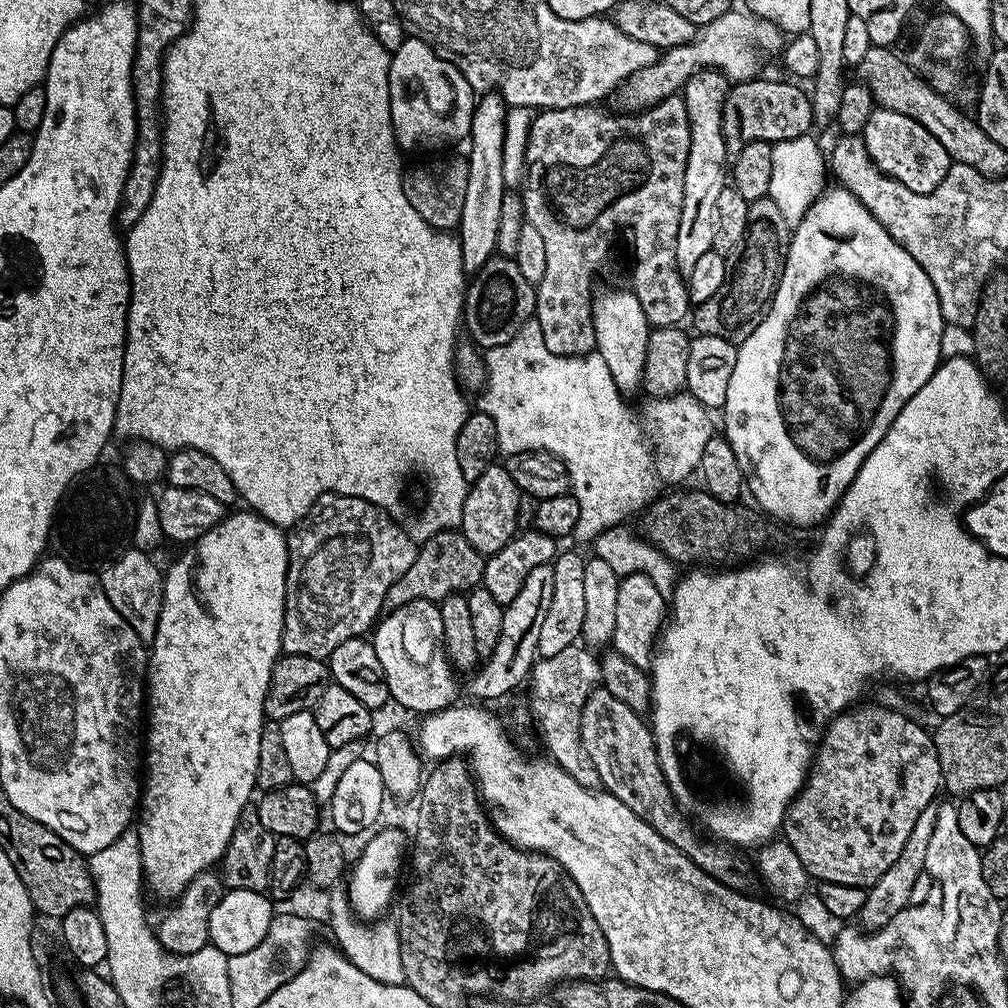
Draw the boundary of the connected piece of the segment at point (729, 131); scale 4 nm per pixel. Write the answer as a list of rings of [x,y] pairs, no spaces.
[[[741,80],[733,83],[724,103],[724,140],[729,153],[735,154],[751,140],[775,142],[807,136],[813,131],[812,98],[799,83],[779,84],[776,80]]]

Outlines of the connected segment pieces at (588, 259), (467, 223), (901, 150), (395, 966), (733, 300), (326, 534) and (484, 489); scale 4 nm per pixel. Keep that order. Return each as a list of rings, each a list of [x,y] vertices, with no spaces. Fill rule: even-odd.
[[[683,95],[667,96],[659,100],[651,108],[643,110],[624,110],[607,112],[604,106],[585,106],[583,108],[553,108],[533,115],[532,125],[529,127],[528,145],[525,148],[524,166],[526,175],[522,183],[522,199],[524,201],[524,218],[527,224],[538,229],[546,245],[546,274],[542,282],[535,285],[536,311],[534,318],[542,330],[542,338],[546,342],[546,350],[550,354],[559,356],[582,356],[593,351],[596,346],[594,322],[592,321],[592,283],[596,280],[596,271],[604,264],[604,259],[615,248],[624,248],[624,256],[628,259],[628,268],[632,271],[631,291],[636,293],[638,302],[646,314],[652,328],[675,328],[683,325],[690,316],[690,301],[685,277],[681,276],[676,261],[676,239],[678,238],[678,218],[682,218],[682,186],[684,185],[684,171],[688,157],[688,115],[684,105]]]
[[[498,94],[481,95],[472,114],[472,145],[466,151],[466,198],[462,198],[462,218],[458,229],[462,266],[468,274],[480,272],[489,258],[497,255],[498,221],[502,215],[502,198],[506,191],[503,180],[503,144],[506,142],[507,114],[508,108]]]
[[[875,107],[870,114],[870,122],[866,122],[862,139],[868,157],[876,163],[877,168],[885,176],[892,176],[902,186],[906,186],[914,194],[930,194],[946,178],[948,167],[954,163],[942,147],[942,142],[926,130],[914,118],[906,118],[906,114],[898,114],[894,110]]]
[[[333,891],[329,896],[332,897],[328,900],[328,920],[332,923],[335,947],[344,953],[344,957],[350,963],[358,966],[362,974],[370,974],[370,978],[383,984],[403,984],[399,927],[395,923],[384,924],[385,922],[376,922],[369,926],[357,919],[352,909],[348,907],[348,897],[343,891]]]
[[[767,198],[749,203],[746,222],[744,243],[736,247],[728,260],[726,282],[722,282],[714,298],[695,305],[690,316],[690,324],[696,327],[697,333],[717,335],[737,346],[754,334],[772,305],[793,233],[786,218],[782,218],[782,210],[778,210],[778,206],[774,206],[774,202]]]
[[[326,492],[324,495],[318,497],[312,506],[312,511],[300,521],[299,525],[293,527],[287,533],[288,573],[286,574],[286,614],[284,615],[284,630],[280,639],[281,649],[287,655],[327,658],[339,644],[346,642],[351,636],[363,637],[377,623],[378,617],[385,611],[384,599],[390,590],[390,586],[394,586],[394,582],[398,582],[398,578],[402,578],[402,574],[406,574],[406,570],[410,570],[410,566],[414,562],[418,551],[417,541],[413,540],[405,529],[403,532],[392,520],[395,519],[389,513],[385,512],[383,508],[374,506],[362,498],[335,496],[332,492]]]
[[[494,462],[486,470],[482,470],[482,478],[469,483],[466,502],[462,506],[459,531],[463,532],[466,542],[470,542],[470,546],[474,546],[474,550],[478,550],[486,558],[502,550],[502,546],[506,546],[506,542],[517,535],[516,519],[521,495],[519,486],[514,478],[510,478],[503,463]]]

